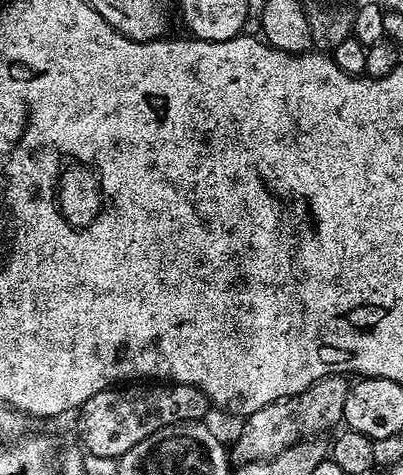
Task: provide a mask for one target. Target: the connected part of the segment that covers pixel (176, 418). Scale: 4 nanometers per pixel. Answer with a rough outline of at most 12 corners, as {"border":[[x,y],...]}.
{"border":[[188,384],[99,391],[77,410],[87,454],[119,459],[158,429],[203,420]]}

